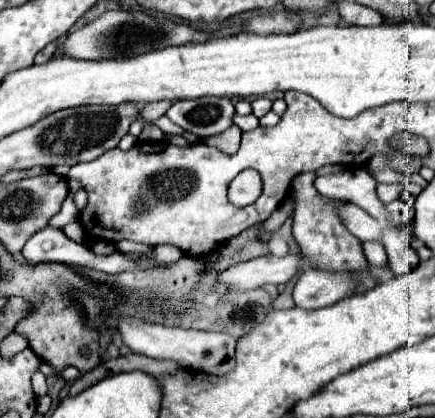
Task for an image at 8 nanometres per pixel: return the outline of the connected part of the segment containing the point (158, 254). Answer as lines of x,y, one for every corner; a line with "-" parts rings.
158,245
154,249
154,259
152,261
144,261
144,265
162,265
162,263
172,263
178,261
184,253
176,247
176,245

